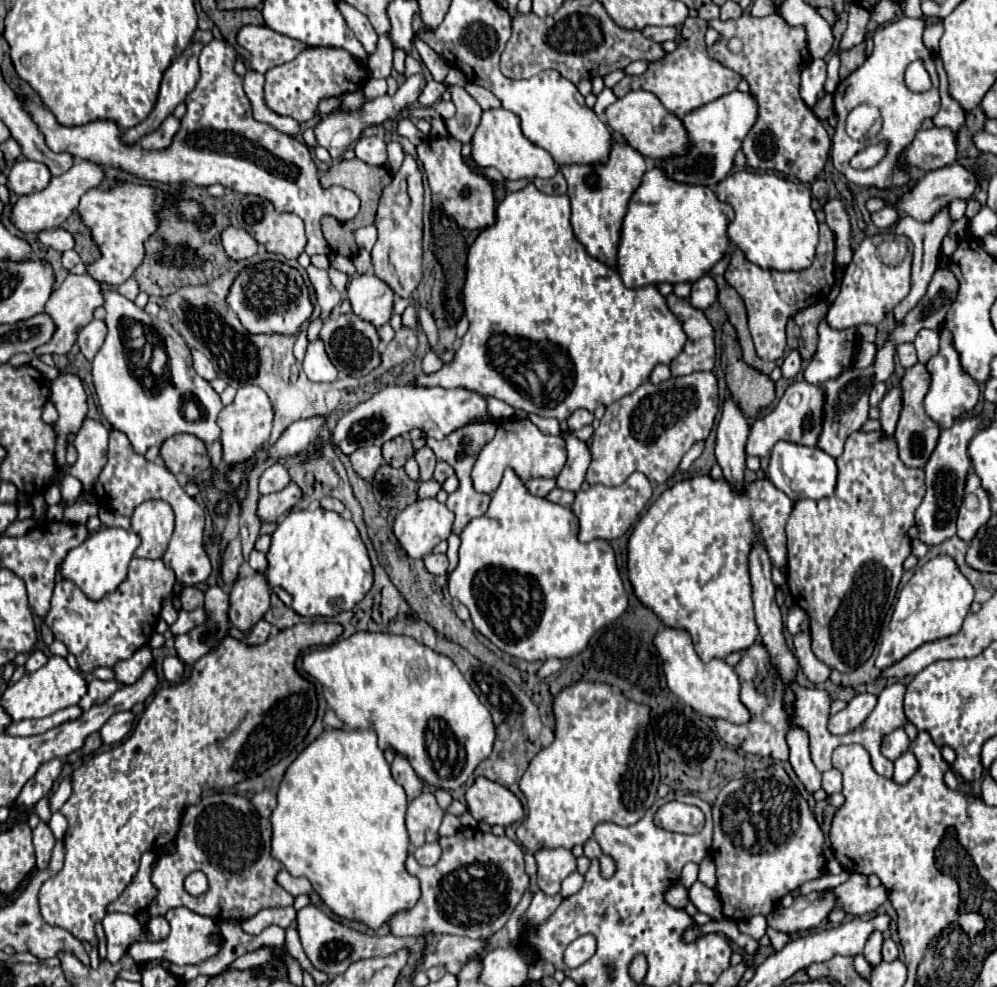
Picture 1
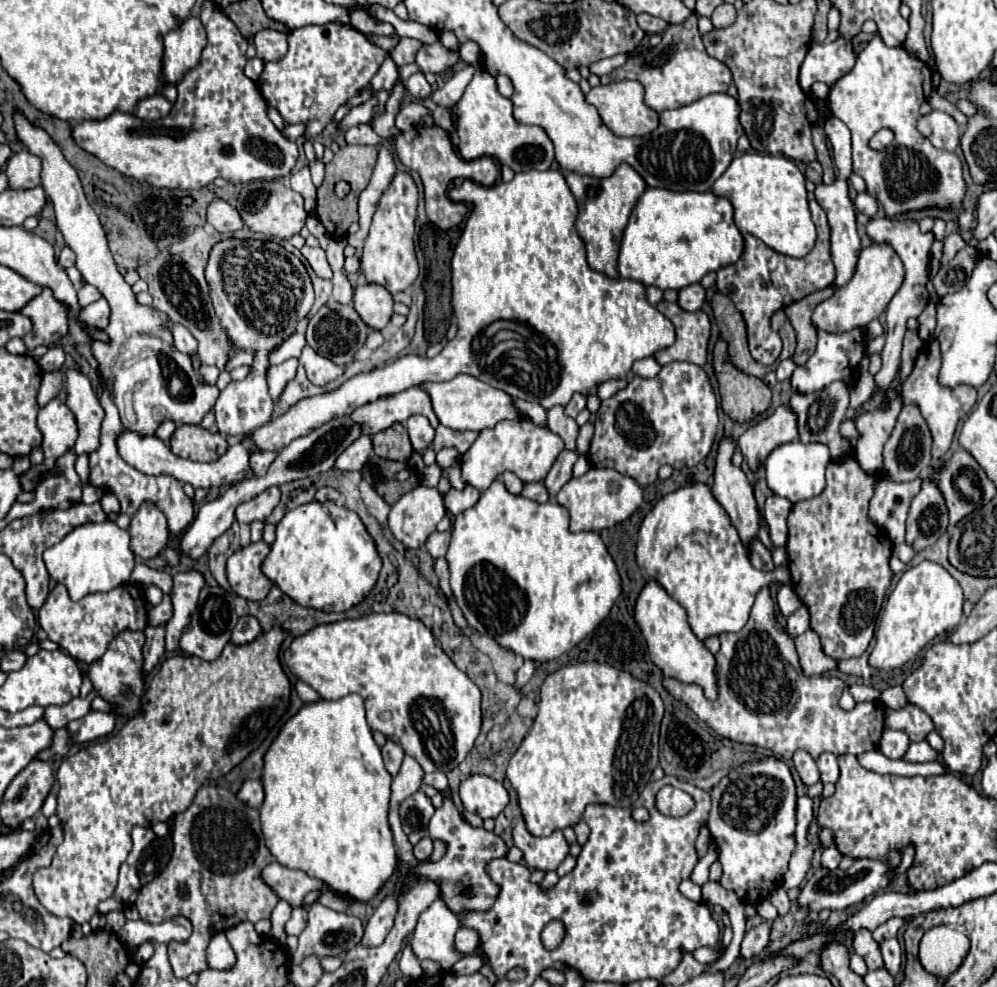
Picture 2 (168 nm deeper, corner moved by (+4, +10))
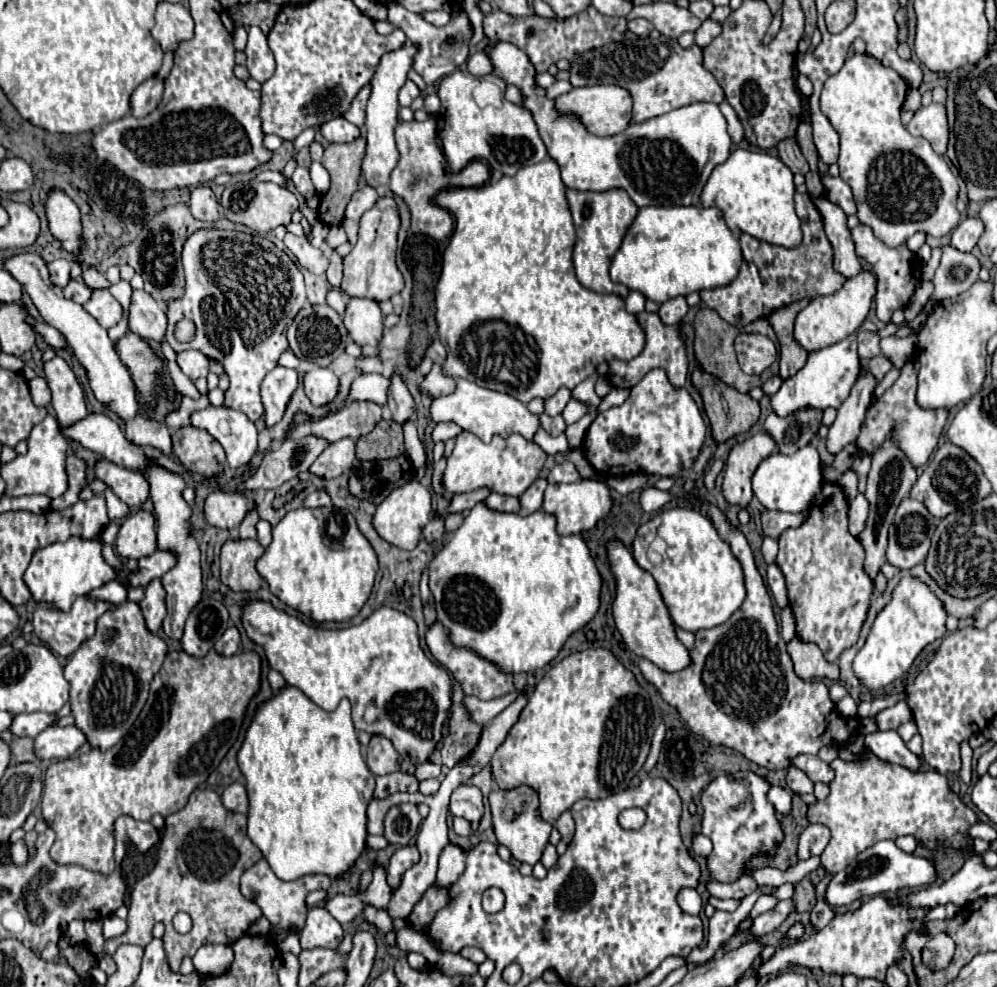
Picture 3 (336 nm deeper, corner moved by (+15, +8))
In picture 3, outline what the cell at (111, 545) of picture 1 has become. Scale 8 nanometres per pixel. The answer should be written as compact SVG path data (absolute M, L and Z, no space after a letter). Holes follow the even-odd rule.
M68 539L64 543L52 543L52 547L40 549L24 573L24 583L36 603L48 603L58 611L68 611L76 597L106 585L114 577L116 573L104 561L102 547L96 539Z

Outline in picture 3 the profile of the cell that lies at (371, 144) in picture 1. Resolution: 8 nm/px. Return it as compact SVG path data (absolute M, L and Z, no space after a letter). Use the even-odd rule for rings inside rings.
M336 117L328 123L324 123L320 127L320 133L328 143L350 143L356 137L360 137L360 129L354 123L346 121L344 117Z

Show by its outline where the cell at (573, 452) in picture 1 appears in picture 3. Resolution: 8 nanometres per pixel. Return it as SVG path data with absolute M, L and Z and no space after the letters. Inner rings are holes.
M538 477L528 489L526 493L520 497L520 511L518 515L530 515L534 511L538 511L542 507L542 497L544 497L544 489L546 489L546 479L544 477Z

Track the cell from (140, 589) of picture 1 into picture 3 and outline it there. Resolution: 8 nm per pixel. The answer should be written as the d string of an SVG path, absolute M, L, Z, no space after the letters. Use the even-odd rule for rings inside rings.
M80 597L74 601L72 609L68 613L62 613L62 611L52 611L52 607L36 607L34 609L34 619L32 619L32 625L34 625L34 633L52 649L56 651L58 655L62 657L70 657L84 639L92 637L92 631L96 631L96 619L108 609L112 607L110 603L92 603L88 601L86 597Z

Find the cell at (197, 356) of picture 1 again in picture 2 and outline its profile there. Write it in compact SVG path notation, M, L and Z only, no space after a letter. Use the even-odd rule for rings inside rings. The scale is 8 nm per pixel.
M167 321L167 325L169 325L171 331L173 331L175 347L177 347L181 353L185 353L185 355L195 355L195 353L197 353L197 341L195 341L195 337L193 337L187 329L183 329L181 325L173 327L169 321Z

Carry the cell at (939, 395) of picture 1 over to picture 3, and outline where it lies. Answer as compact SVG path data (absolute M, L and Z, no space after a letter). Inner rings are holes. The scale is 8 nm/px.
M912 361L912 365L908 369L902 367L902 375L898 377L898 381L882 395L878 397L878 401L874 405L870 405L868 413L866 413L866 421L862 425L862 431L856 439L856 447L868 455L876 453L878 447L882 447L882 443L890 437L898 449L908 457L908 461L912 463L914 469L922 467L928 457L932 455L938 437L944 429L944 423L948 419L948 411L946 409L922 409L916 403L916 375L918 375L918 363Z

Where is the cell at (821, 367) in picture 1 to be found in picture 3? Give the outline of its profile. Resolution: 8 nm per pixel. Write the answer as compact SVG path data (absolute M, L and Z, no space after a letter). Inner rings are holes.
M848 335L844 341L838 341L826 349L810 353L806 365L794 377L788 377L782 383L780 391L770 397L772 409L778 417L786 417L806 407L820 409L820 411L828 407L838 409L842 401L848 397L852 385L856 383L858 373L860 373L860 359L856 353L856 335Z

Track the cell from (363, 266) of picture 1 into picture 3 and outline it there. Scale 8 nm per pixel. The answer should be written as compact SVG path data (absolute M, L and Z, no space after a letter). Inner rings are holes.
M336 251L330 255L330 267L326 271L326 279L334 289L340 287L340 281L342 281L342 257Z

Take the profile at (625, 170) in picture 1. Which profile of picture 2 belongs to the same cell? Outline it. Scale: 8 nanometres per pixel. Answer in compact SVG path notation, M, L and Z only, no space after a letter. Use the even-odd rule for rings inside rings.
M621 163L615 169L615 173L609 177L599 179L599 177L579 175L579 173L569 171L569 173L565 173L565 181L567 181L573 197L577 199L579 213L577 213L575 227L587 247L587 261L589 261L591 269L617 279L619 277L617 255L619 255L623 229L627 225L627 217L629 217L631 209L635 207L635 201L647 187L643 177L629 163Z

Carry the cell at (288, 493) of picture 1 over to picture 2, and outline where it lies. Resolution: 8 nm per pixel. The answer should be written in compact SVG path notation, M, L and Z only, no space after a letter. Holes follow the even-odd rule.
M269 487L263 493L259 493L257 497L253 497L251 501L239 505L239 509L235 511L235 519L239 523L265 521L271 515L271 511L279 505L279 501L281 501L279 487Z

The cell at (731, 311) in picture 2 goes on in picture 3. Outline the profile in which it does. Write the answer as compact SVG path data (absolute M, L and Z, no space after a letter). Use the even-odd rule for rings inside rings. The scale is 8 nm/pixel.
M702 307L698 313L696 313L696 319L694 319L694 355L696 355L696 361L698 365L718 377L720 381L724 381L726 385L738 389L740 393L748 393L752 387L760 387L764 385L767 379L771 376L778 374L779 371L779 359L777 359L770 368L767 368L760 375L746 375L738 361L736 361L736 353L734 353L734 339L736 335L740 333L738 327L732 327L728 323L724 323L724 319L720 319L716 315L716 311L708 311L708 307Z

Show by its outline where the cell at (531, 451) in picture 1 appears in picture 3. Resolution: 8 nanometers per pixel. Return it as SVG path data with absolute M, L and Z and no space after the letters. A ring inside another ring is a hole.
M462 431L456 437L456 447L448 457L442 481L446 491L452 495L486 487L492 493L520 497L534 483L534 479L538 479L546 457L548 455L536 443L528 443L522 435L510 435L508 439L496 437L490 443L484 443L470 431Z

